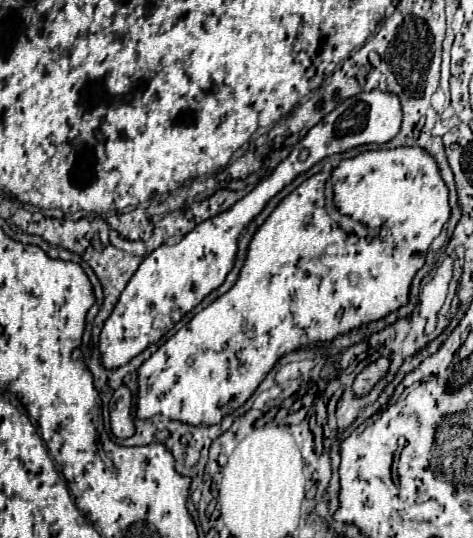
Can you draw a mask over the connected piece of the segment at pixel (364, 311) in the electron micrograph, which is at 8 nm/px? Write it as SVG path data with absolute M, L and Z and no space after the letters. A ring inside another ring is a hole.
M414 145L414 147L396 147L396 149L376 149L376 151L364 151L352 159L342 159L340 165L330 175L314 175L300 183L288 197L284 197L278 207L270 213L270 217L264 221L262 227L252 235L252 241L248 245L248 253L244 259L244 265L240 269L240 275L236 283L228 289L228 293L220 295L214 303L204 307L200 313L192 317L192 321L176 331L160 349L150 355L138 369L138 405L136 405L136 417L138 419L152 419L156 415L182 421L188 425L218 425L226 415L234 413L238 407L246 403L246 399L256 391L256 387L262 383L262 379L270 373L270 369L278 363L278 359L286 353L308 349L308 347L324 347L330 341L334 341L338 335L350 333L352 329L358 329L366 323L384 319L388 313L398 311L402 305L408 303L410 283L418 269L424 267L424 257L434 241L436 235L444 229L446 221L450 219L450 205L448 205L448 187L440 177L440 169L434 161L434 157ZM346 273L358 273L360 283L356 287L348 285Z

